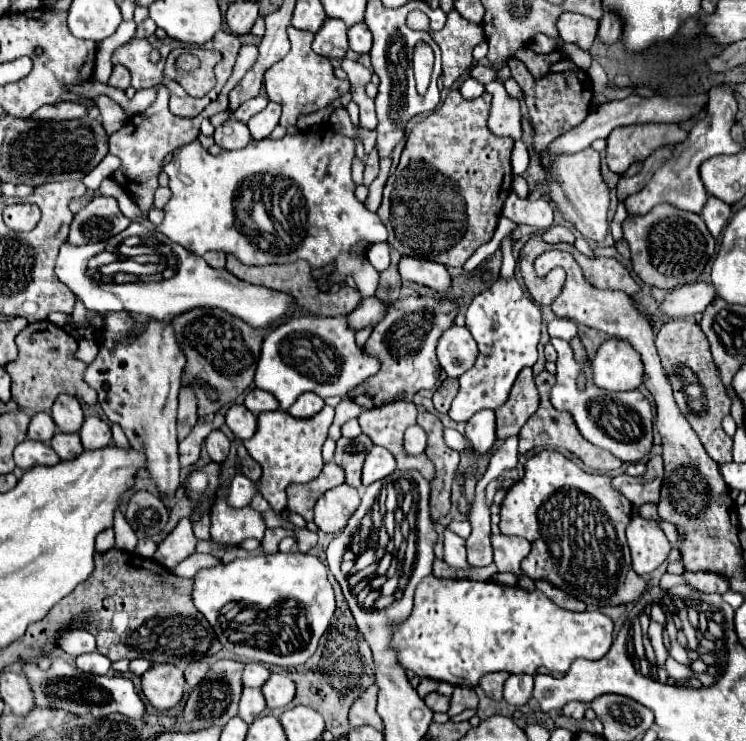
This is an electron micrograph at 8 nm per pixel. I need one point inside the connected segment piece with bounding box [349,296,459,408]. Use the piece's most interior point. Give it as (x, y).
(405, 339)

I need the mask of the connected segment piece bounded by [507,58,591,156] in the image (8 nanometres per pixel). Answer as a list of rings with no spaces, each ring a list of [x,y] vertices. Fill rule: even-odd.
[[[509,58],[507,64],[511,68],[511,76],[515,78],[515,82],[519,84],[523,92],[529,118],[531,118],[531,126],[533,126],[533,148],[541,156],[547,152],[549,144],[555,138],[559,138],[561,134],[575,128],[587,118],[589,108],[591,108],[591,80],[587,72],[583,70],[563,70],[557,74],[549,72],[541,78],[533,78],[521,60]]]

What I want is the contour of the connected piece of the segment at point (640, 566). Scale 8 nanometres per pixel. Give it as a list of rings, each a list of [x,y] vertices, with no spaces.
[[[639,514],[631,516],[631,522],[627,526],[627,542],[631,550],[633,570],[637,574],[649,574],[659,568],[671,550],[671,544],[661,528],[655,522],[641,518]]]

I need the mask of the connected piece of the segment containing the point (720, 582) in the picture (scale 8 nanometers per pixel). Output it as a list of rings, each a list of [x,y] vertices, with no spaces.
[[[683,572],[683,578],[689,586],[693,586],[699,592],[719,592],[725,594],[729,590],[727,578],[715,572]]]

